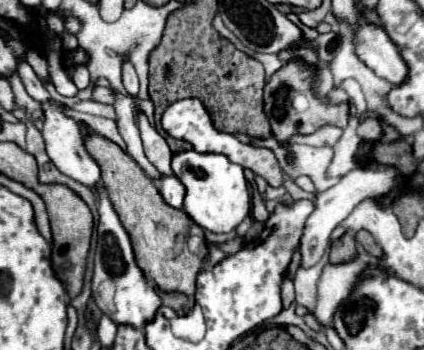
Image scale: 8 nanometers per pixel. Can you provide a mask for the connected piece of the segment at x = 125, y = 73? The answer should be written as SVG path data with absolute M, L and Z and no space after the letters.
M130 63L124 65L124 69L122 69L122 79L124 79L126 91L128 91L132 97L136 97L136 95L138 95L138 75L136 75L136 71L132 69Z

